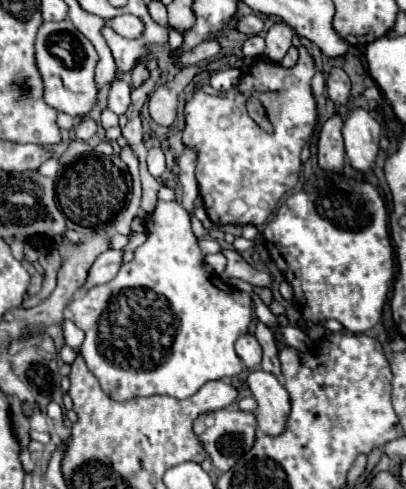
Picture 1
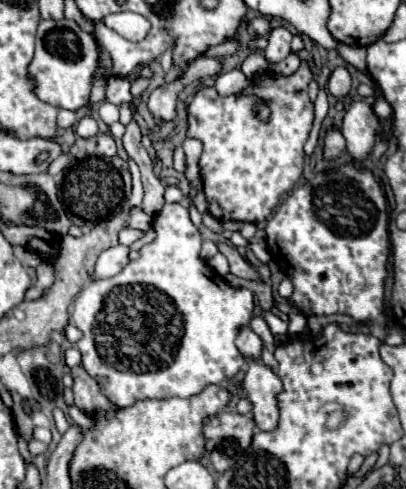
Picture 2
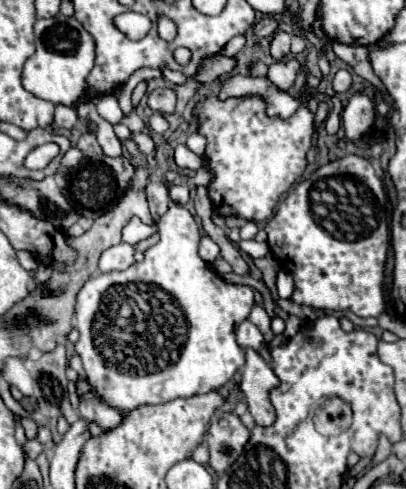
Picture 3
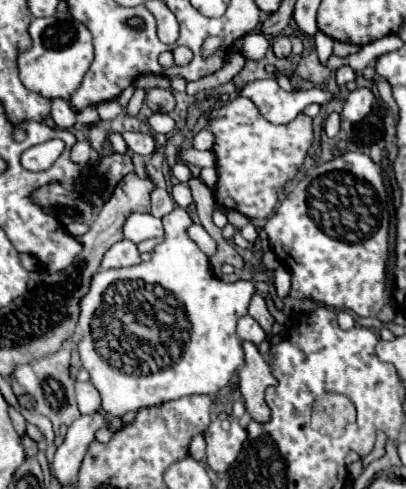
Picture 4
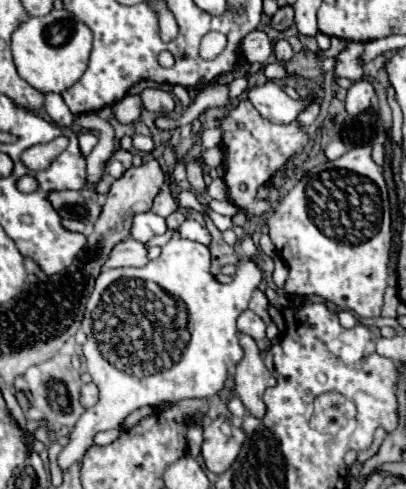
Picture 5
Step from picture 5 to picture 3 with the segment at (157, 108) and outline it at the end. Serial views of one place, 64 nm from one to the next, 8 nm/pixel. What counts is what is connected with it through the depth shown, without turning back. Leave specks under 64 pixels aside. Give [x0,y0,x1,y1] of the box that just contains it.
[148,88,176,116]

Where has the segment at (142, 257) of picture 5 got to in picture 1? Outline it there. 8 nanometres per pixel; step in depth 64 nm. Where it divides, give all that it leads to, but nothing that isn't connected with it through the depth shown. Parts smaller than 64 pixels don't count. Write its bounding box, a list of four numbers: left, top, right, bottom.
[82,250,122,290]

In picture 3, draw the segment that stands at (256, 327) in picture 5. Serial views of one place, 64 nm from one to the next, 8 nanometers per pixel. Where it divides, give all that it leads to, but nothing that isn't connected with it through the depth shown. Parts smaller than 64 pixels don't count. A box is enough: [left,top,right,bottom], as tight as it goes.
[236,320,264,352]

